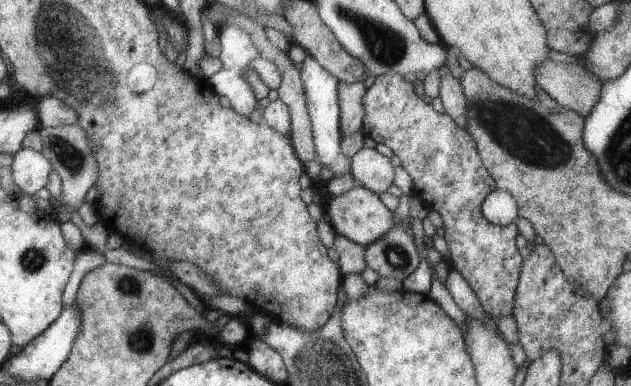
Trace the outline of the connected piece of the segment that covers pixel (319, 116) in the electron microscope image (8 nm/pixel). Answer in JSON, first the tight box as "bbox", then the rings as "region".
{"bbox":[301,54,351,176],"region":[[[307,54],[306,59],[302,62],[301,78],[312,124],[312,138],[314,152],[316,152],[314,161],[320,166],[327,166],[333,176],[351,174],[351,158],[341,150],[342,108],[339,102],[339,79],[320,66],[310,54]]]}

